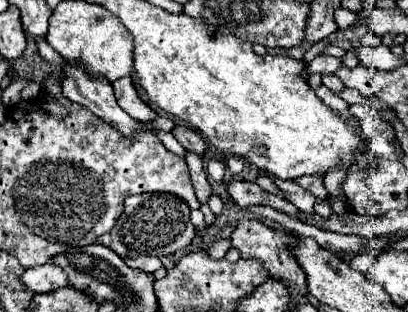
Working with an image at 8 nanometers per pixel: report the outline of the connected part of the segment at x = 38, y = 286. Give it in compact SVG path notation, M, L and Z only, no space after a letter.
M47 263L47 265L39 265L39 267L31 267L31 269L25 269L21 281L33 289L35 293L49 293L49 291L55 291L55 289L61 289L61 287L69 287L69 277L67 273L53 265L53 263Z

